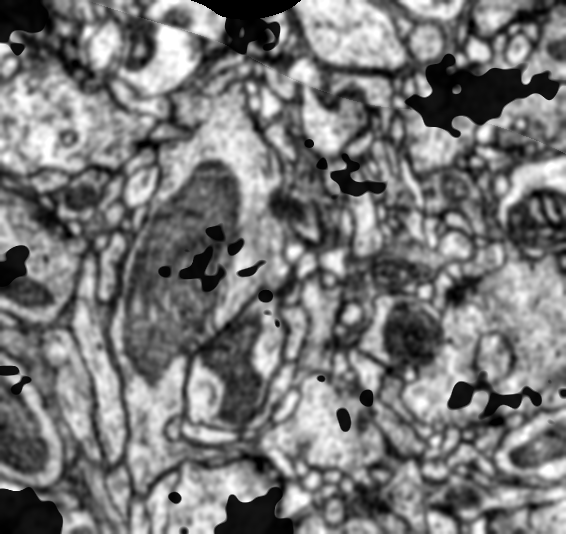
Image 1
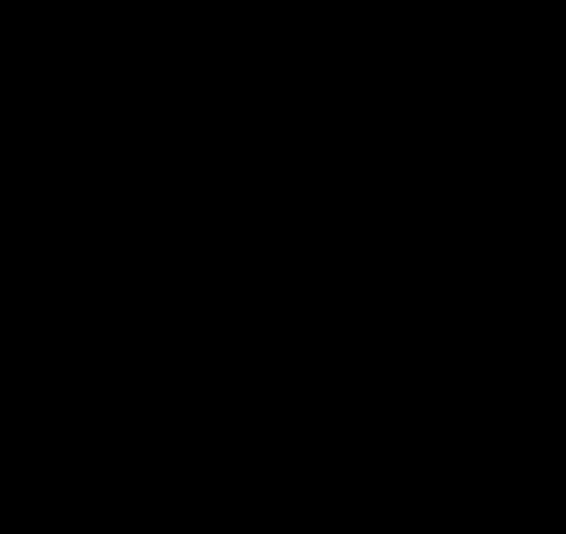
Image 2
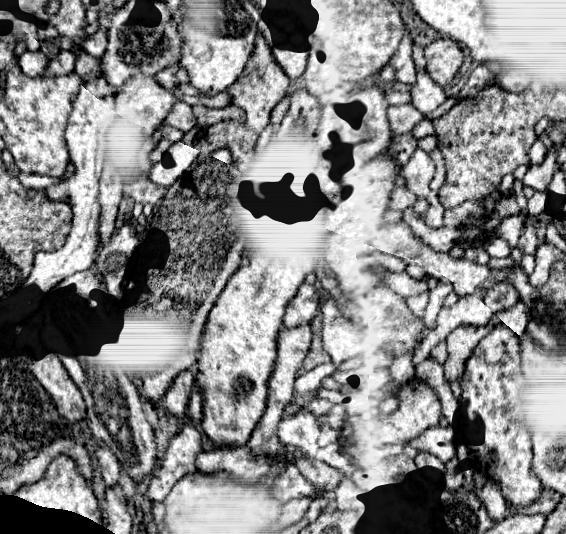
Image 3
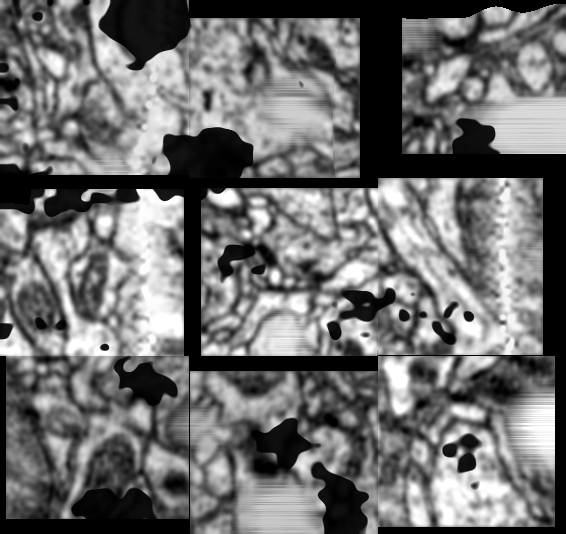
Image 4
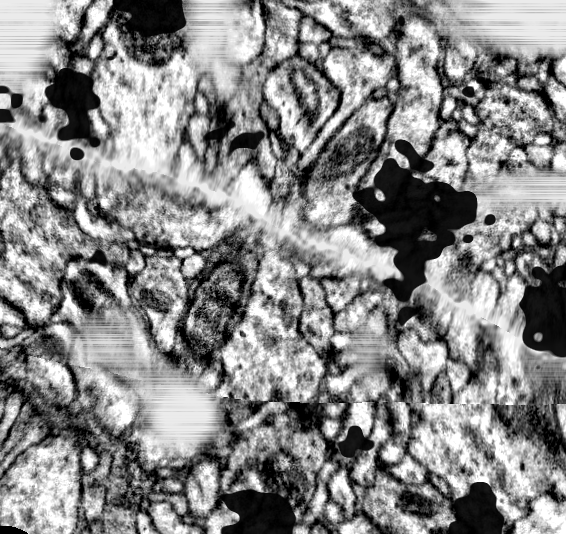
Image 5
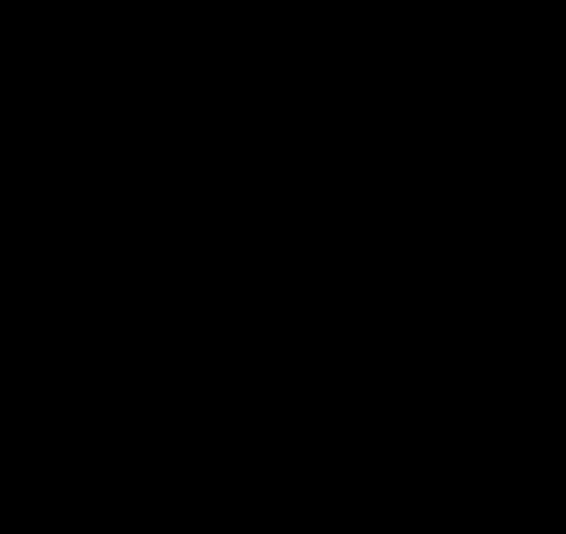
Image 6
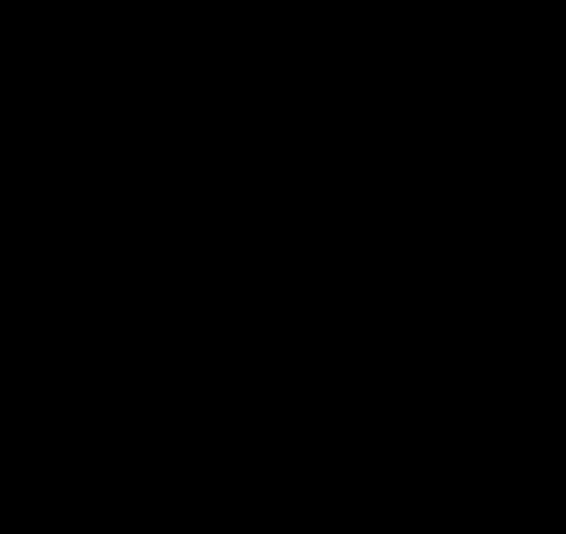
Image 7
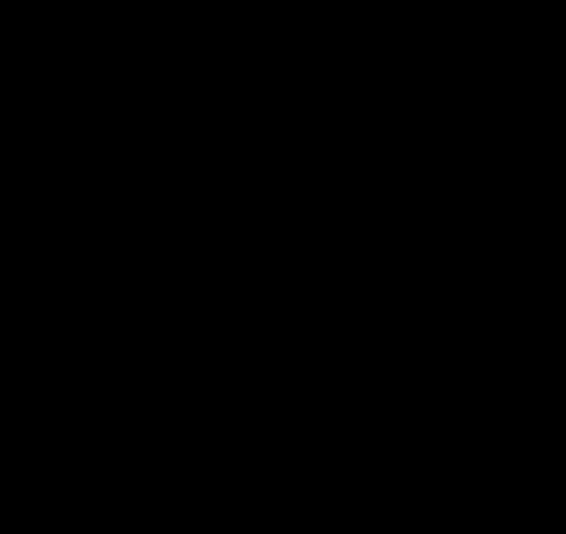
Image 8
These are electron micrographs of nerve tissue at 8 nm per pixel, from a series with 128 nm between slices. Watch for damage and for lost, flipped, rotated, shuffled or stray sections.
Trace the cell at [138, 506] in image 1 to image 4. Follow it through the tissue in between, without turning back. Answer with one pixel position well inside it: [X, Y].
[104, 483]

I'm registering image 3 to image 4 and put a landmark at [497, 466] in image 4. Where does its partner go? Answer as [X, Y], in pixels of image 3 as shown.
[29, 482]

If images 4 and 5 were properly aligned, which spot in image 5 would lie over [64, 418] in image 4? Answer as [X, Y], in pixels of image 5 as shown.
[149, 291]

